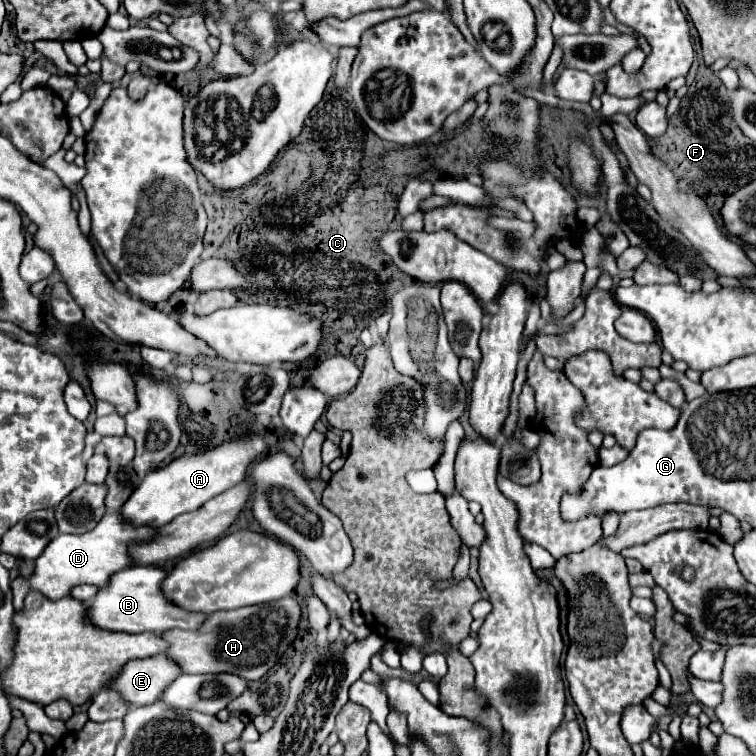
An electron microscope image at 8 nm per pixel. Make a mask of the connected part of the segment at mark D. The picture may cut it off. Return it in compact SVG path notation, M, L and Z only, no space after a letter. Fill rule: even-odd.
M106 513L100 523L84 535L58 535L54 541L48 543L44 553L34 561L34 575L30 579L16 577L12 583L12 593L14 593L14 607L16 611L24 609L24 597L28 591L40 591L48 599L60 599L70 595L70 589L82 583L90 583L96 587L108 585L108 577L112 573L118 573L120 569L128 569L134 565L128 547L130 545L140 545L146 541L152 541L156 537L158 529L150 525L132 525L130 521L124 521L120 513Z

